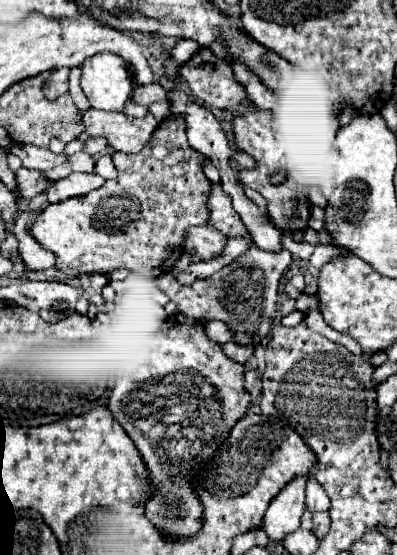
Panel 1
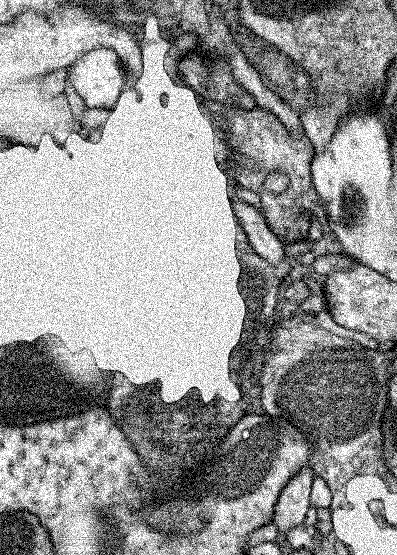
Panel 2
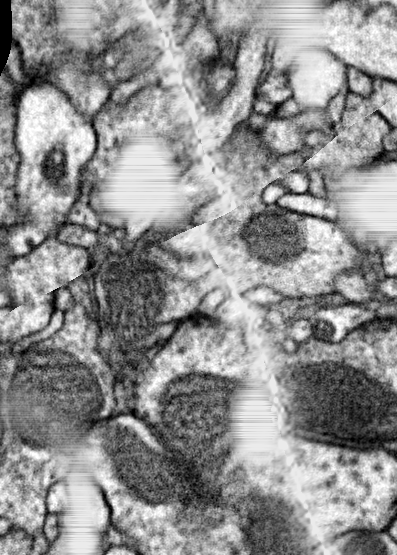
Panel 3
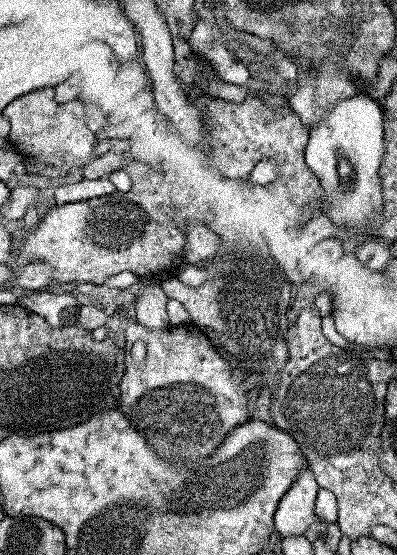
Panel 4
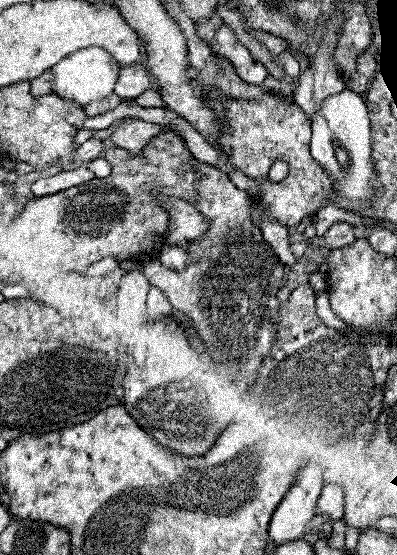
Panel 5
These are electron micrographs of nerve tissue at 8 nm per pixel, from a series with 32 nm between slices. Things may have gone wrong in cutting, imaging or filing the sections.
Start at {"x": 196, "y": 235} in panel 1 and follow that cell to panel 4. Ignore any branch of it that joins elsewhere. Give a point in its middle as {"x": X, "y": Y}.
{"x": 202, "y": 245}

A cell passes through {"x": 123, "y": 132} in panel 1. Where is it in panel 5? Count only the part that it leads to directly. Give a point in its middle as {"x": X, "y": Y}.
{"x": 133, "y": 135}

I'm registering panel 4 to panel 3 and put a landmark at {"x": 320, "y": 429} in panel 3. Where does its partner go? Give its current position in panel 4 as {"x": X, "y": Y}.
{"x": 70, "y": 415}

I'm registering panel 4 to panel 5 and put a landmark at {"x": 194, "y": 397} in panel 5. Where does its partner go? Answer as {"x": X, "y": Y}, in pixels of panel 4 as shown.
{"x": 199, "y": 400}

